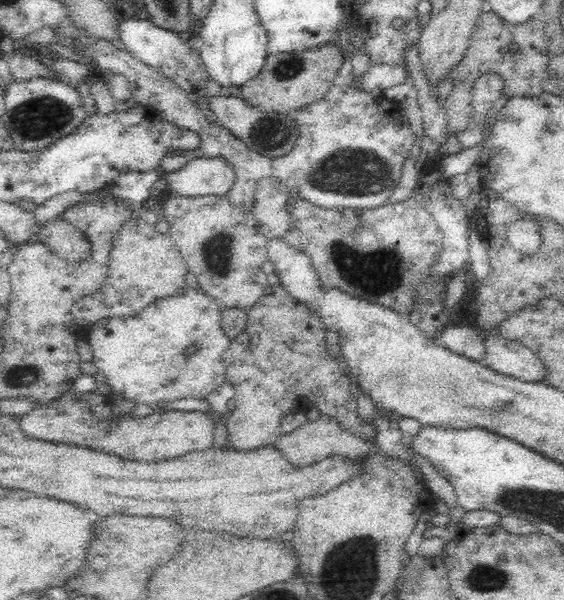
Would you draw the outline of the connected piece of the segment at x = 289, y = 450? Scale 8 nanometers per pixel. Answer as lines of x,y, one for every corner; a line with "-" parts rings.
320,414
313,419
302,419
300,426
287,434
281,434
274,446
295,466
305,467
331,456
343,456
349,459
366,459
371,453
378,453
374,440
367,441
349,433
333,417

